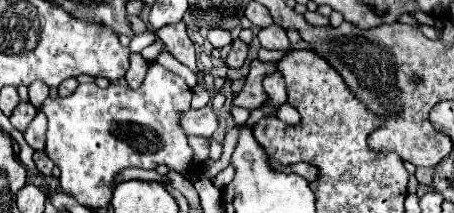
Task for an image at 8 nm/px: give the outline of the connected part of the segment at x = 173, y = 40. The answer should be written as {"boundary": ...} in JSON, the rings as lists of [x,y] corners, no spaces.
{"boundary":[[[179,21],[175,25],[167,25],[157,31],[157,37],[167,45],[167,51],[183,65],[187,65],[193,73],[199,73],[195,63],[195,47],[193,41],[187,37],[185,23]]]}

